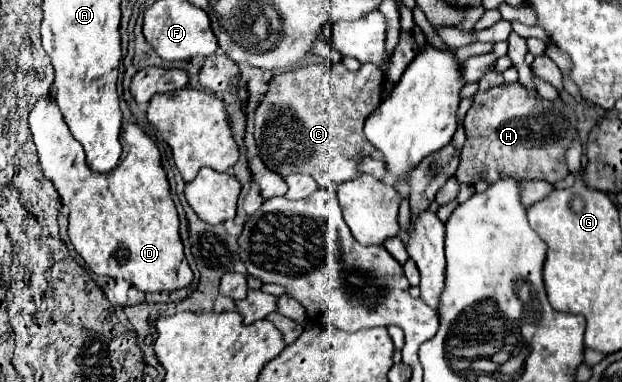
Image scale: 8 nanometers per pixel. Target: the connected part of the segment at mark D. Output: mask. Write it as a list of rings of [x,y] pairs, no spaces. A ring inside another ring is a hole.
[[[51,98],[39,100],[35,108],[29,114],[29,128],[39,152],[39,162],[45,172],[45,176],[55,184],[55,190],[59,192],[63,202],[69,204],[69,238],[75,246],[77,254],[87,262],[91,272],[97,276],[111,276],[111,278],[123,278],[137,290],[145,294],[153,292],[173,292],[189,286],[193,282],[193,272],[185,260],[183,244],[179,238],[179,218],[175,204],[171,200],[169,182],[161,168],[161,156],[157,146],[145,136],[141,128],[135,124],[123,124],[121,128],[121,144],[123,144],[123,156],[115,170],[107,174],[95,174],[89,172],[85,164],[85,152],[81,144],[71,136],[59,108]]]

